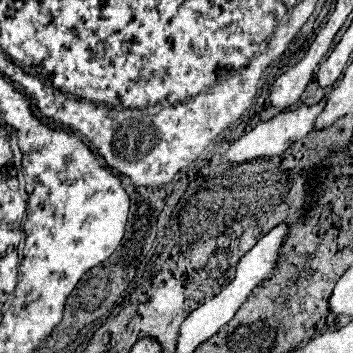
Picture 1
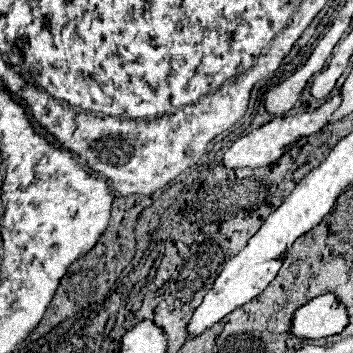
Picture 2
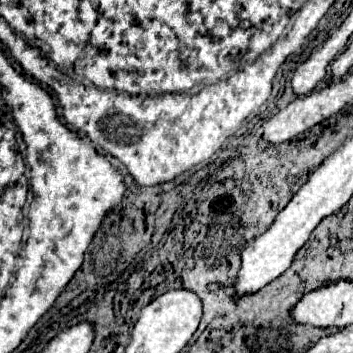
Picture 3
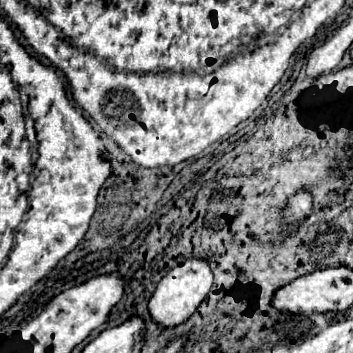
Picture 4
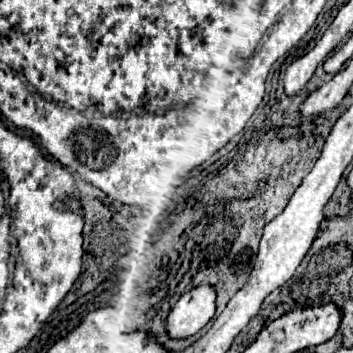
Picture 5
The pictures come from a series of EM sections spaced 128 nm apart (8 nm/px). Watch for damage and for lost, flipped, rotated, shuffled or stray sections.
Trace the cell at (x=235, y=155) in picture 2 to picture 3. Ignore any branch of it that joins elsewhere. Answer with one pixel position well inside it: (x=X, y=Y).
(x=316, y=108)

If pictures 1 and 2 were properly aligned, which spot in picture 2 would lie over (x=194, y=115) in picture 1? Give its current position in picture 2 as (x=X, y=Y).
(x=183, y=125)

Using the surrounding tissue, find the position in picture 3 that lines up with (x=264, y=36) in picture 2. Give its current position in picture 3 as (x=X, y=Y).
(x=286, y=16)

